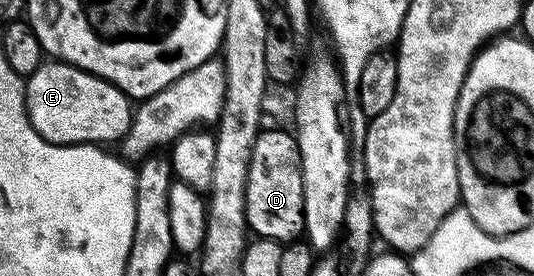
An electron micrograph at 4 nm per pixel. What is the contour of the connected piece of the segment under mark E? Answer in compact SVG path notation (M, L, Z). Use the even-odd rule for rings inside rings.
M59 60L45 61L26 78L24 107L28 110L30 124L46 141L52 142L55 146L119 143L127 134L134 117L133 103L113 82Z

